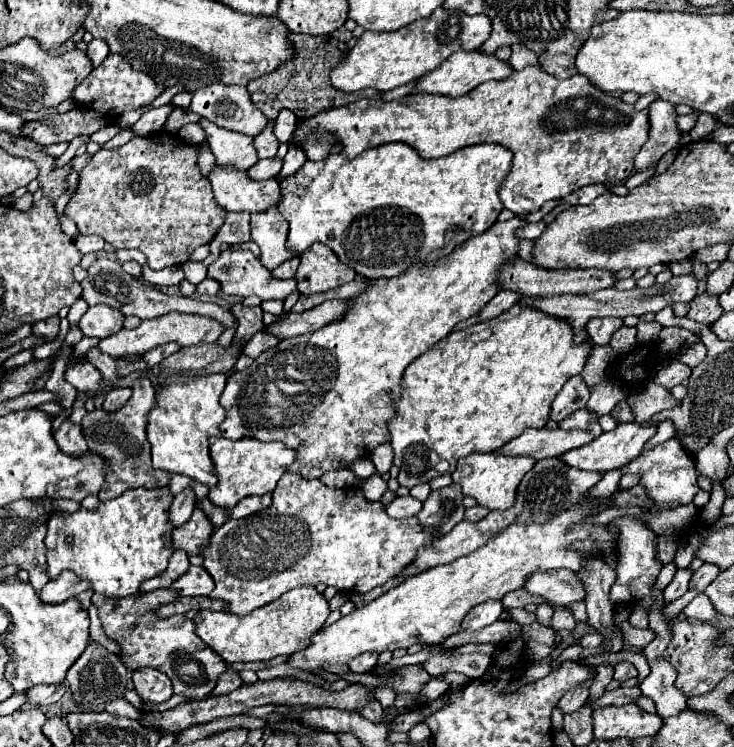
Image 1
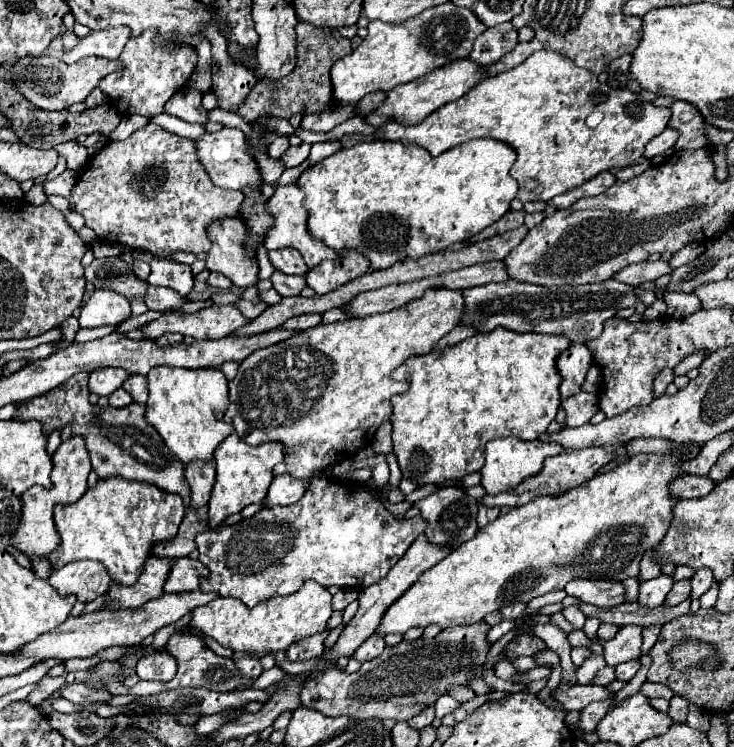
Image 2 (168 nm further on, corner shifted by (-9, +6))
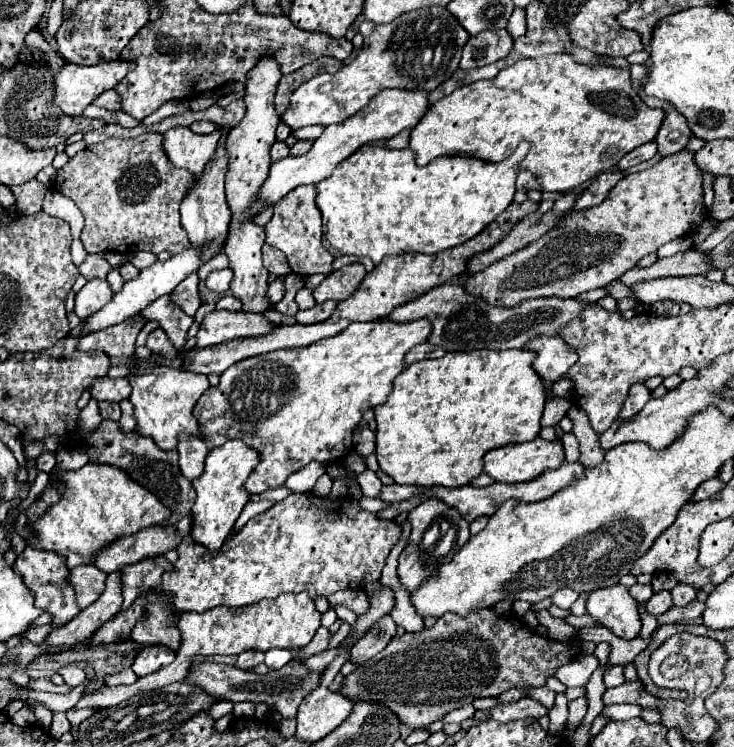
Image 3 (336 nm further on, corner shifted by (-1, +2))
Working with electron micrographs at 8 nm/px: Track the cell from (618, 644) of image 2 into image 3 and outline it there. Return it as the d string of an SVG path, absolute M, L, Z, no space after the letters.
M667 590L653 594L653 598L647 602L647 612L655 616L665 614L669 608L671 608L671 594Z

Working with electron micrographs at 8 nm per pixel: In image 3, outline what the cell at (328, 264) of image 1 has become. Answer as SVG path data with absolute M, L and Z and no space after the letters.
M349 264L343 266L337 272L331 272L313 292L315 302L325 302L325 300L335 300L341 302L345 298L349 298L361 284L361 280L365 278L365 268L363 264Z

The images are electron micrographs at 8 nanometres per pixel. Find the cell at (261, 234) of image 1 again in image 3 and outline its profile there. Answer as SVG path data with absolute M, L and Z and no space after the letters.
M301 186L289 192L283 200L279 200L273 208L273 218L265 226L265 242L279 248L289 262L289 268L299 276L311 276L319 272L331 272L333 256L323 248L323 228L321 228L321 212L315 202L317 190L315 186Z

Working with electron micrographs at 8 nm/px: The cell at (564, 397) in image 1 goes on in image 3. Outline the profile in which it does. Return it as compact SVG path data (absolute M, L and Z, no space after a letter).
M559 336L533 338L523 344L523 350L537 354L531 366L541 378L549 382L561 380L563 374L577 362L577 354L573 352L573 348L569 348L569 344L565 344L565 340L561 340Z

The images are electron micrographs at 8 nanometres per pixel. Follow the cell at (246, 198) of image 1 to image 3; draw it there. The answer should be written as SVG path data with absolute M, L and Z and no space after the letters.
M177 126L163 132L163 150L169 162L177 168L187 168L191 174L201 174L203 166L213 158L221 130L199 136L189 128Z

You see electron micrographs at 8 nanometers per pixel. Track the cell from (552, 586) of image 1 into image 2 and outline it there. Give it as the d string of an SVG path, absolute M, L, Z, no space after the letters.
M573 578L571 582L567 582L565 592L569 596L581 598L583 602L595 604L599 608L609 608L609 606L617 606L623 602L625 586L623 582L613 582L613 580Z

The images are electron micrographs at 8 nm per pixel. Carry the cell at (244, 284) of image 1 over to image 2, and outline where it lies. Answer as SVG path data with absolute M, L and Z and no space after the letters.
M239 216L227 218L227 220L217 222L217 224L211 224L209 238L211 238L213 246L211 246L209 256L205 260L207 270L227 276L233 282L233 286L239 286L239 288L249 288L259 280L259 264L257 264L255 256L249 256L249 250L247 250L247 244L245 244L247 230L245 230L245 224L241 222Z

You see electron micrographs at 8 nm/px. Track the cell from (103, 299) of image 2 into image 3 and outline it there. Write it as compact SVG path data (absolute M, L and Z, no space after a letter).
M93 278L75 296L75 314L83 320L85 316L91 316L93 312L101 310L111 298L113 298L113 292L109 282Z

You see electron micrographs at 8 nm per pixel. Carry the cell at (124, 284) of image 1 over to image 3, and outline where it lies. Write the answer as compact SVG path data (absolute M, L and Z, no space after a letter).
M97 256L97 258L85 258L85 262L79 266L79 272L87 280L91 280L91 278L105 278L109 268L111 268L109 262L105 258Z

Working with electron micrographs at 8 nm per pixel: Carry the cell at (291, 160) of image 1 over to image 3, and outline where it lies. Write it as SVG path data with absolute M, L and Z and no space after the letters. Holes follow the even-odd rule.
M441 6L411 10L387 24L375 24L365 20L361 22L359 32L363 34L365 44L357 58L351 60L351 64L345 64L335 74L319 74L303 82L289 96L289 106L281 116L281 122L285 126L297 130L311 124L339 124L365 108L367 102L385 88L431 92L439 84L449 80L459 68L461 50L469 40L469 34L457 22L457 18ZM425 46L433 48L431 64L425 64Z

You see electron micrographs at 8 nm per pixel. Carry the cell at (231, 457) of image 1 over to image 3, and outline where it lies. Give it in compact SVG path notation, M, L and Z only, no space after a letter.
M231 440L221 448L211 448L205 460L205 470L199 478L193 480L193 488L197 492L197 500L191 508L191 538L193 542L209 548L219 550L227 536L231 534L235 520L239 518L243 506L249 502L249 492L245 492L245 478L257 466L257 452L249 448L243 440Z

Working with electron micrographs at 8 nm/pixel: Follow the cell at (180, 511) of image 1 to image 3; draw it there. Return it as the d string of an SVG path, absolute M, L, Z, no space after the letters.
M181 432L177 452L179 452L179 466L181 466L183 476L189 480L195 480L197 476L201 476L203 462L205 462L205 456L209 452L207 444L193 434Z

